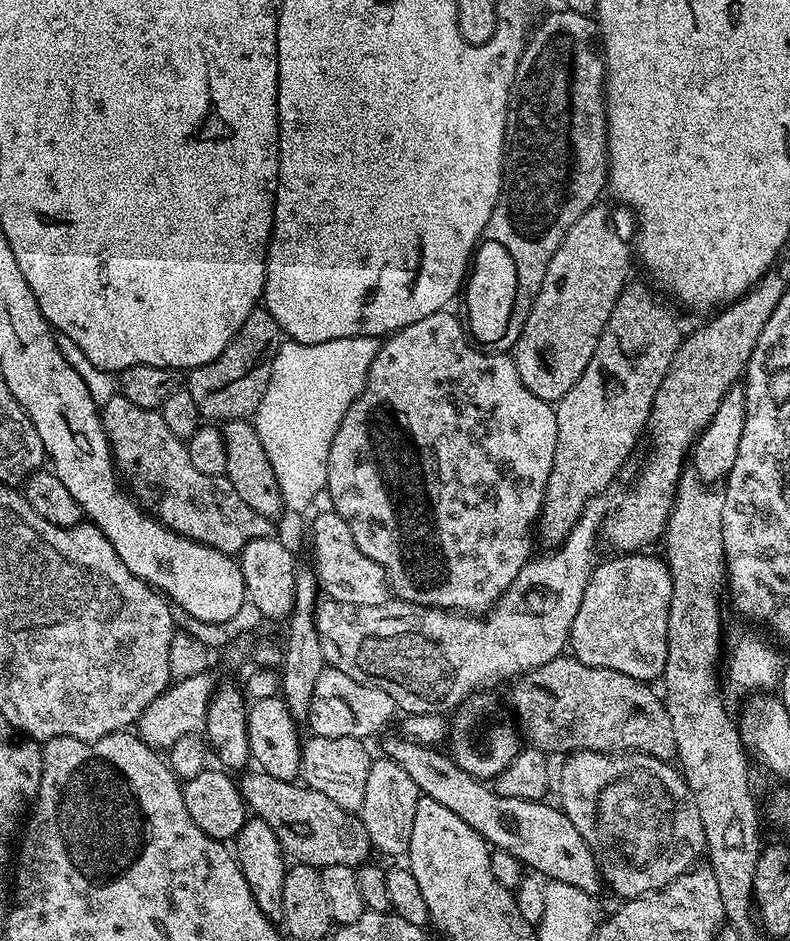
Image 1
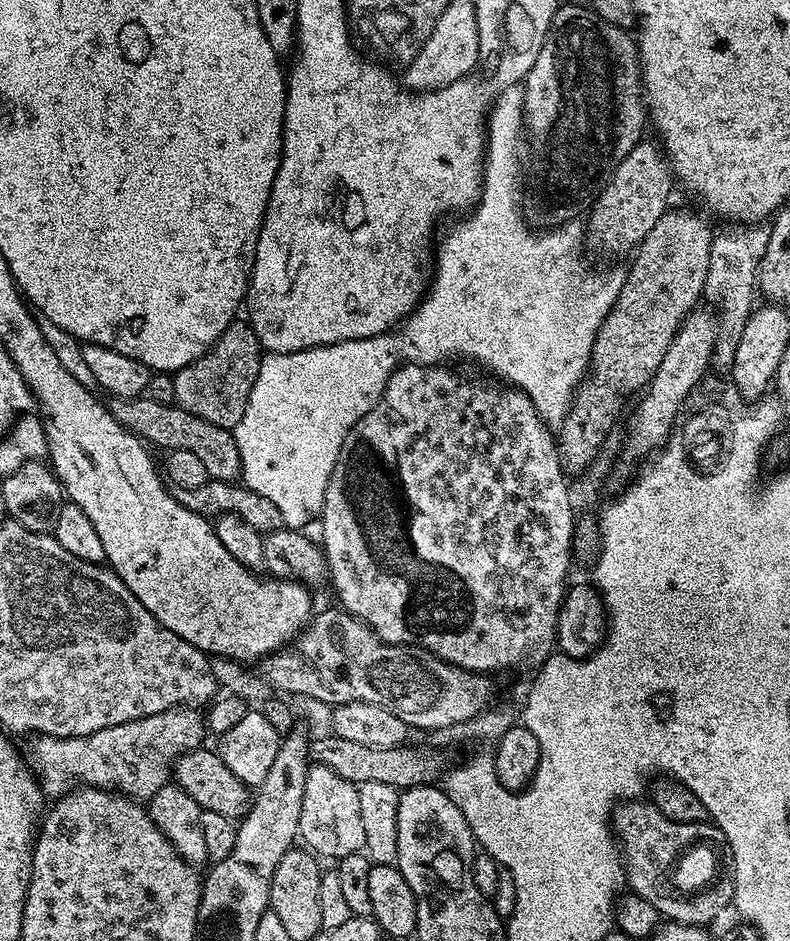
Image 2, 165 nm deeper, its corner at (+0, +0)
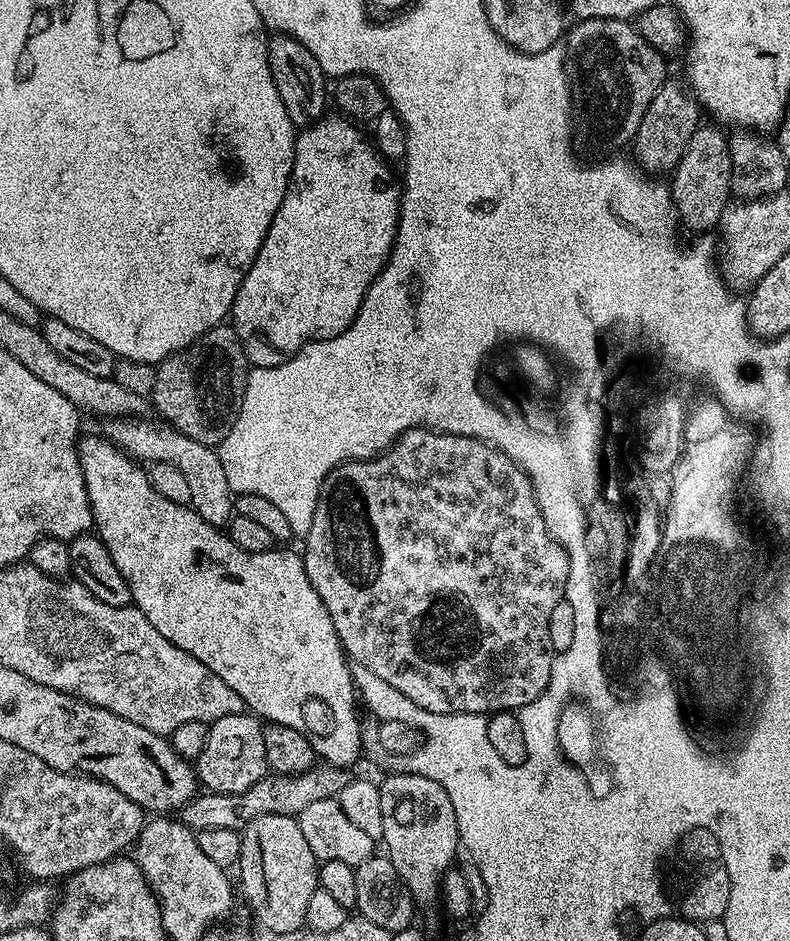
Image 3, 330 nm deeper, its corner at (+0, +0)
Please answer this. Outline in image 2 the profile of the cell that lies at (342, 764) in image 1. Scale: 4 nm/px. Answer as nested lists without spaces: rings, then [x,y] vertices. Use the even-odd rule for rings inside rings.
[[[313,763],[306,774],[306,794],[302,794],[299,839],[317,857],[333,856],[339,862],[346,854],[364,852],[366,830],[358,807],[358,787],[324,764]]]

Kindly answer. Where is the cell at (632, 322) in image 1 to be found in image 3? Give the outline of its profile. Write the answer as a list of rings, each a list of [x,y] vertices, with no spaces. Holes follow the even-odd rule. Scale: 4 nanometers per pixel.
[[[712,122],[701,123],[690,138],[678,166],[671,173],[670,187],[672,203],[679,223],[683,227],[685,224],[686,227],[693,228],[696,234],[704,234],[719,225],[722,210],[733,195],[732,163],[728,149],[728,136],[723,127]]]

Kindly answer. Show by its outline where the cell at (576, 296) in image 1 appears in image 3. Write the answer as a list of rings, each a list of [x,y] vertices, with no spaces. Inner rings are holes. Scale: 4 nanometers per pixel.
[[[664,83],[658,94],[654,94],[654,102],[646,106],[646,114],[642,114],[642,122],[636,131],[634,160],[649,174],[660,174],[656,172],[668,174],[675,170],[690,138],[702,123],[702,109],[696,103],[695,96],[686,91],[683,83],[680,83],[681,85],[672,83]]]

